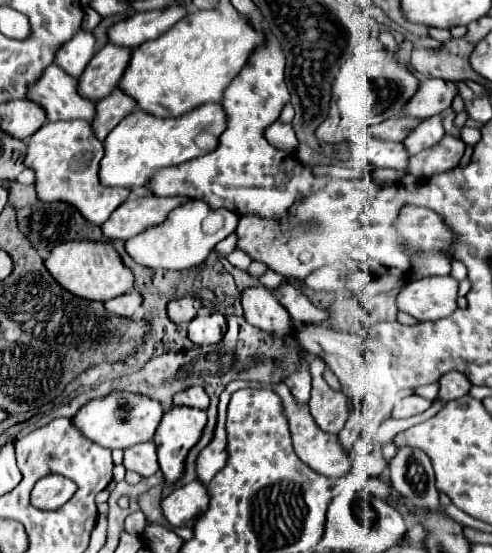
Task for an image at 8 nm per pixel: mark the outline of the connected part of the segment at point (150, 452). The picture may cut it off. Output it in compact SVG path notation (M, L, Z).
M141 442L141 444L137 444L137 446L129 446L129 448L125 450L123 466L125 466L127 470L139 472L143 478L155 474L157 468L159 468L159 464L157 464L157 454L155 454L155 444L153 444L153 442Z

